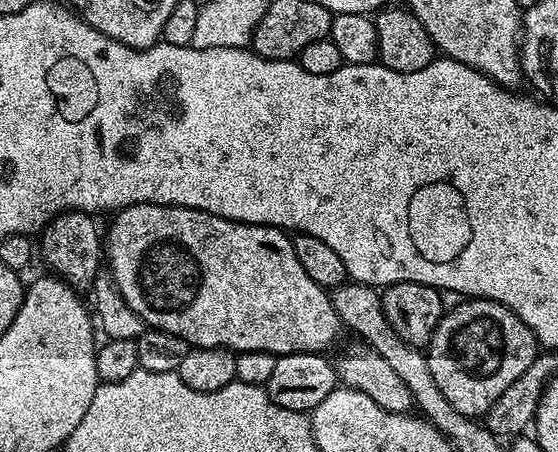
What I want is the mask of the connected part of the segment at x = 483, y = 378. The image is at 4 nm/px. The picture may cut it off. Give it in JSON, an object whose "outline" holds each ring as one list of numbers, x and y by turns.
{"outline":[[467,298,463,303,443,314,442,320,436,325,428,344,428,369,432,369,432,377,439,387,440,393,448,397,448,405,456,409,456,413,471,417,485,416,490,406,532,365,532,361,540,354,540,344,534,334,504,305,491,299]]}

